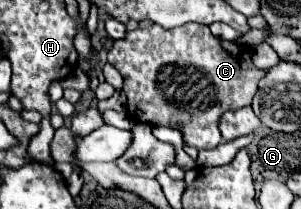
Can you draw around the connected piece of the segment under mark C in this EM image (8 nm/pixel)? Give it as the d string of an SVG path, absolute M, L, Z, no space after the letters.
M185 23L183 27L177 27L177 29L161 29L159 25L139 25L139 29L135 31L129 31L125 39L121 41L115 41L113 43L113 49L109 51L109 63L123 75L125 83L123 83L123 91L127 95L127 113L133 121L137 123L149 123L149 125L161 125L161 127L169 127L169 121L181 121L181 125L185 125L185 141L187 145L195 147L195 149L213 149L221 143L221 133L219 133L219 117L229 111L229 109L241 109L245 105L251 105L251 99L253 95L257 93L257 83L259 79L263 79L267 75L269 69L259 69L253 65L251 61L251 49L249 47L243 47L239 43L229 43L229 41L223 41L223 39L217 39L209 27L205 25L197 25L197 23Z

